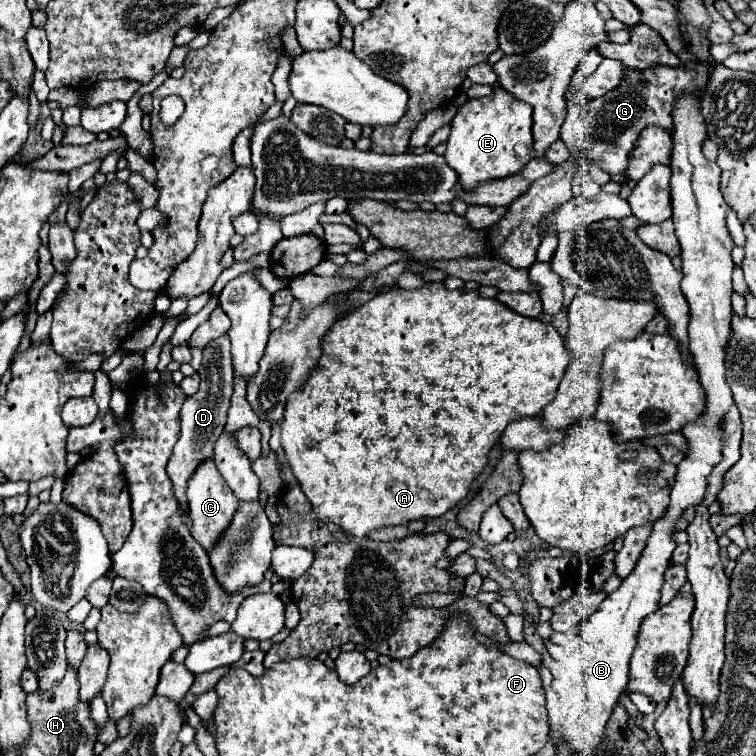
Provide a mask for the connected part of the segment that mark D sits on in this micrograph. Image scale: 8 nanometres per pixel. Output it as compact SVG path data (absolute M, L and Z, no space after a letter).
M222 335L218 339L212 339L202 355L202 365L198 369L200 375L200 389L196 395L188 397L182 411L180 411L180 419L182 419L182 433L178 443L174 445L174 453L168 461L168 475L174 483L174 493L180 501L180 505L186 503L186 479L190 477L190 473L208 457L214 455L212 447L214 441L218 439L218 435L222 433L224 425L226 425L226 411L230 407L230 395L234 389L234 369L232 369L232 357L230 357L230 337Z

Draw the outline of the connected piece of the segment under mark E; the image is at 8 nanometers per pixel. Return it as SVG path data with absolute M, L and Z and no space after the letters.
M494 87L494 93L488 97L466 101L452 119L448 151L444 153L446 163L458 173L462 189L474 189L480 181L518 173L530 161L530 155L518 157L514 147L518 143L532 143L530 127L532 107L526 101L514 99L514 95L506 93L502 87Z

